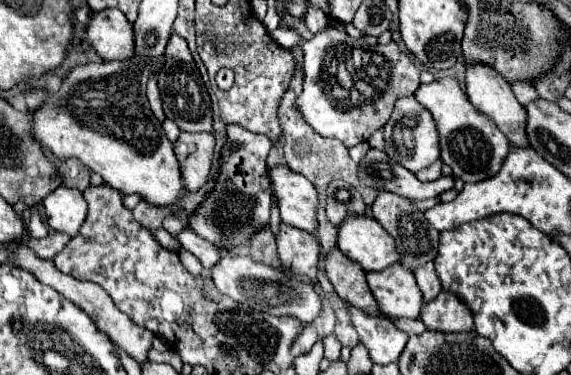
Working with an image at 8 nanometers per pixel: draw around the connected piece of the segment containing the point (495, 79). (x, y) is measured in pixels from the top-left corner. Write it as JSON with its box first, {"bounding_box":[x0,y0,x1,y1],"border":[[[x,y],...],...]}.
{"bounding_box":[465,62,529,148],"border":[[[465,62],[465,92],[467,92],[469,100],[471,100],[471,104],[479,112],[493,118],[493,122],[507,136],[509,142],[513,142],[519,148],[529,146],[527,136],[525,136],[525,116],[527,116],[525,108],[515,100],[509,82],[501,74],[497,74],[497,70],[493,66],[479,64],[479,62],[477,64],[475,62]]]}

